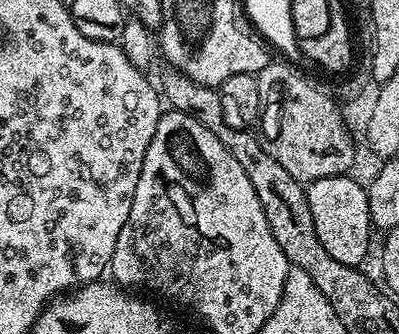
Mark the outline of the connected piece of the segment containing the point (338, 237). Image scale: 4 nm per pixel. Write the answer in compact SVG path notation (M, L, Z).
M344 174L313 180L306 185L305 191L313 226L317 230L317 238L325 254L329 254L329 258L337 258L337 262L345 266L354 268L362 265L362 260L371 248L373 225L369 214L367 188L349 177L350 175Z

